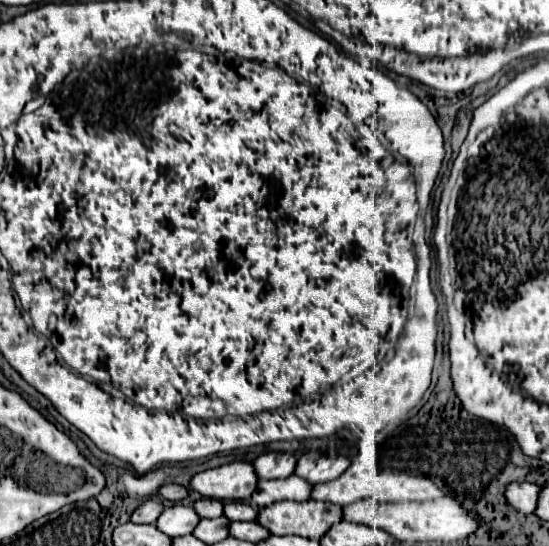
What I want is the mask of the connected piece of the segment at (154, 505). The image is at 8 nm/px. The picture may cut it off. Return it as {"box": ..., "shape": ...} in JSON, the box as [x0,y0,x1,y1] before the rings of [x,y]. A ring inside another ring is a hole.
{"box":[130,499,164,523],"shape":[[[148,499],[144,501],[130,517],[130,521],[134,523],[156,523],[156,519],[160,517],[160,513],[164,511],[164,505],[160,501],[154,501],[154,499]]]}

